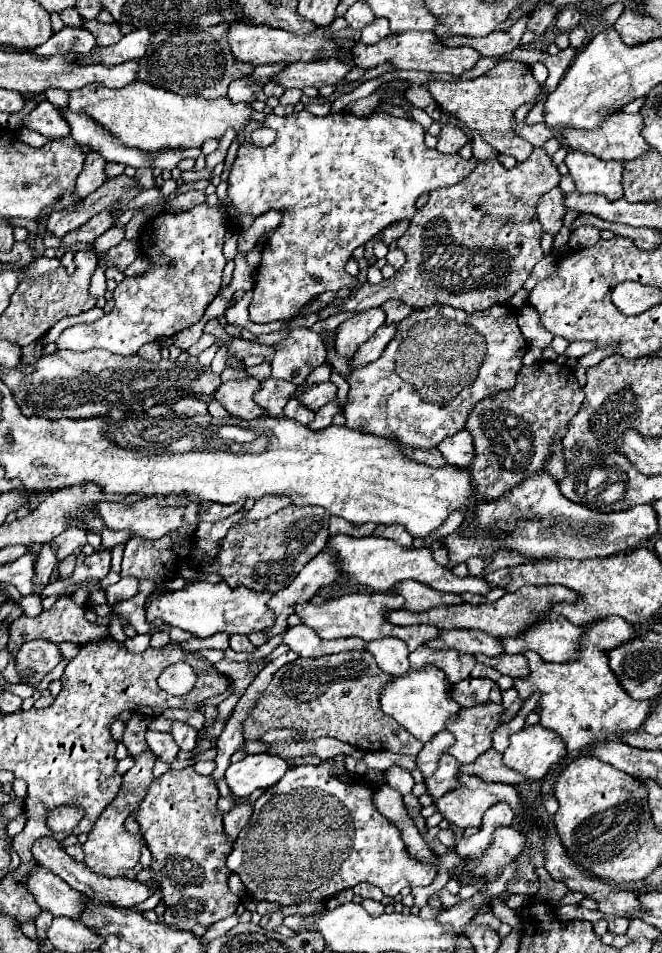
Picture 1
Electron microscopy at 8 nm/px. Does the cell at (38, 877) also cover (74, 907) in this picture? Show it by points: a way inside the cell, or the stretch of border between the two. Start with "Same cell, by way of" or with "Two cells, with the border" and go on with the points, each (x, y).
Same cell, by way of (52, 899)

